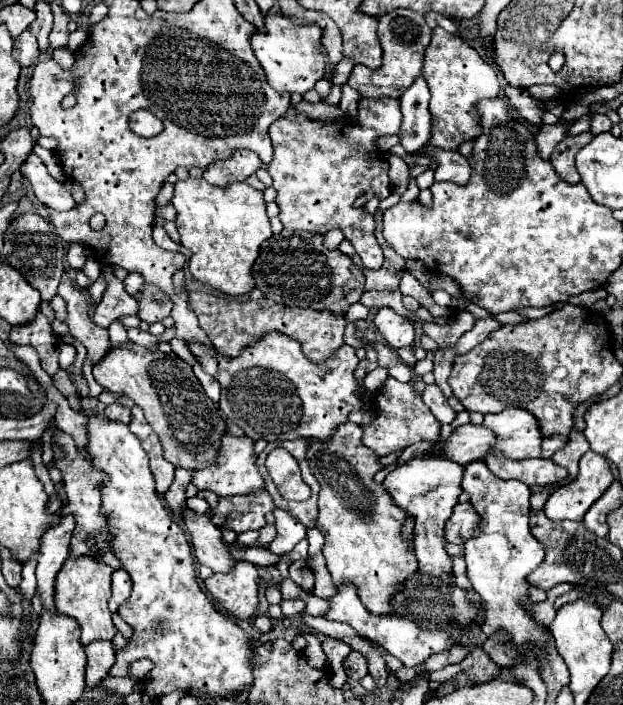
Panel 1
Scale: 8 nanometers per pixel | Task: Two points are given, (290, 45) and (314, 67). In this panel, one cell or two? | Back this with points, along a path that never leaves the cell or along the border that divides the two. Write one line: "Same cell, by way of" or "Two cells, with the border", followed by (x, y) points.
Same cell, by way of (307, 63)

